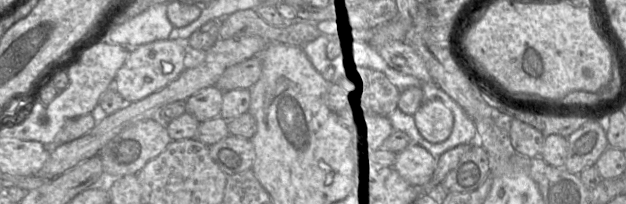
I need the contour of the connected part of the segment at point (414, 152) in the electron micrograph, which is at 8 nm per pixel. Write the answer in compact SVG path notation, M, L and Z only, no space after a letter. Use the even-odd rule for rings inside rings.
M411 142L395 155L393 166L407 182L423 186L430 181L436 164L437 159L425 148Z

